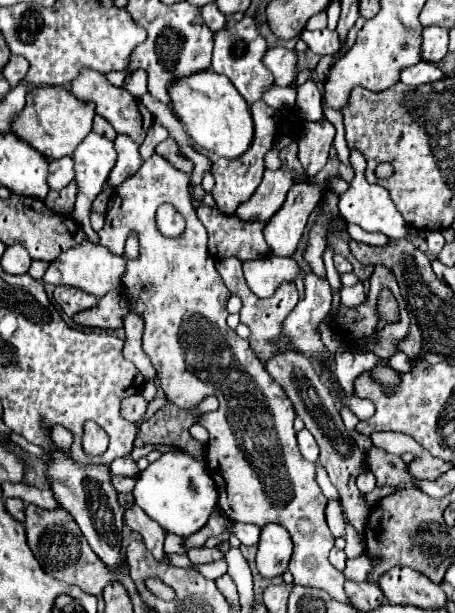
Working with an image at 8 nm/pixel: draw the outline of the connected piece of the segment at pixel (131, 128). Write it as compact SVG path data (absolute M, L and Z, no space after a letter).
M90 68L82 70L82 72L78 74L78 78L72 80L72 88L70 88L70 90L72 90L72 94L74 94L76 98L94 102L94 104L96 104L96 112L98 112L100 116L104 116L104 118L112 124L112 128L114 128L118 134L128 134L136 144L142 144L142 142L144 142L148 128L154 124L154 116L146 110L146 106L144 106L138 98L134 98L132 94L128 94L124 88L112 86L112 84L106 80L106 76L100 74L100 72L94 72L94 70L90 70Z

